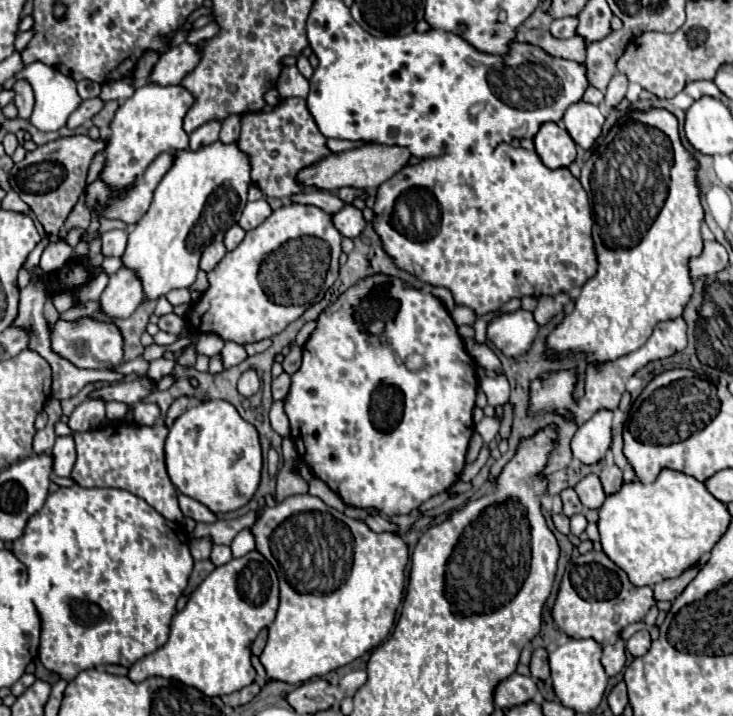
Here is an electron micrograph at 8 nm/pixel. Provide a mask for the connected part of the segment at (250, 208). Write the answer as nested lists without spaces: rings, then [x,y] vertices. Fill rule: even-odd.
[[[262,198],[262,200],[256,200],[256,202],[248,202],[238,224],[240,224],[244,230],[252,230],[252,228],[256,228],[258,224],[262,224],[270,214],[272,214],[270,204],[268,204],[264,198]]]

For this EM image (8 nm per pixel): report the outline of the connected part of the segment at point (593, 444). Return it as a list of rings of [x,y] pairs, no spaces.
[[[598,410],[588,422],[584,422],[572,438],[572,454],[584,464],[596,464],[610,448],[610,424],[612,412]]]

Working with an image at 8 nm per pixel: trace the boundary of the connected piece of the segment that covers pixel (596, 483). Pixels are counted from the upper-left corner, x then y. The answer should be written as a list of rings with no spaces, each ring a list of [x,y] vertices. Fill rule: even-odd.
[[[588,474],[586,478],[582,478],[576,484],[576,492],[578,492],[578,498],[584,504],[584,508],[596,508],[598,510],[602,506],[602,500],[606,500],[600,478],[596,474]]]

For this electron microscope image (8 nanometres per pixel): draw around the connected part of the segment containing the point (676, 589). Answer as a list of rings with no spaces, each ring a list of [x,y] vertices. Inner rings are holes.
[[[692,566],[692,568],[686,570],[682,576],[672,578],[672,580],[664,580],[664,582],[656,584],[656,586],[654,586],[654,598],[656,598],[656,600],[674,600],[674,598],[688,586],[688,582],[696,576],[696,572],[698,572],[698,568]]]

